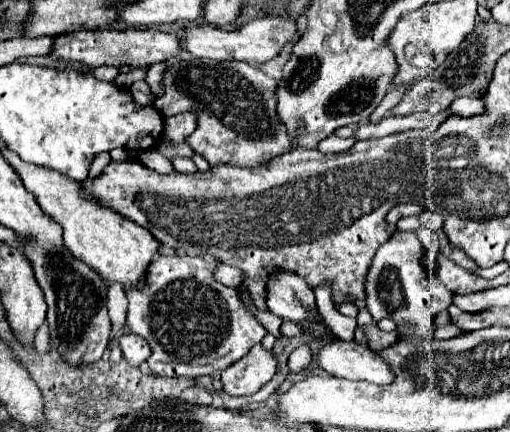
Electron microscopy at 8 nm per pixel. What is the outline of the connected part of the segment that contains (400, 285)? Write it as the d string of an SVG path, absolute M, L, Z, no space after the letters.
M398 230L380 250L376 250L376 256L372 258L372 264L370 264L366 280L364 280L366 308L372 314L372 318L376 322L382 318L390 318L392 322L402 326L400 338L408 340L408 342L430 342L430 340L434 340L434 336L436 336L436 324L434 324L436 310L446 310L452 304L452 294L448 290L444 290L444 286L438 286L436 282L432 282L428 278L428 274L424 272L424 266L422 266L424 256L426 256L426 252L422 248L420 240L416 238L416 234Z

